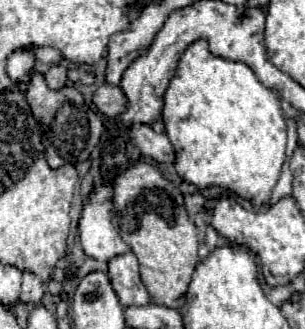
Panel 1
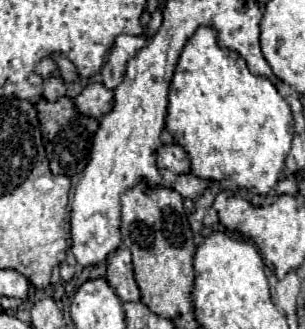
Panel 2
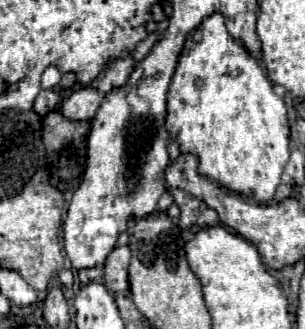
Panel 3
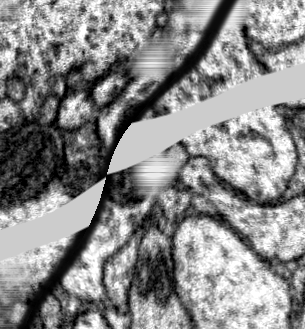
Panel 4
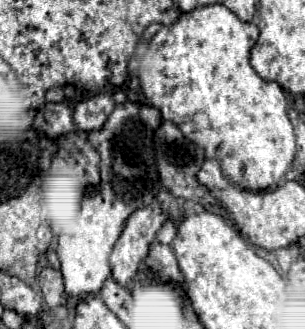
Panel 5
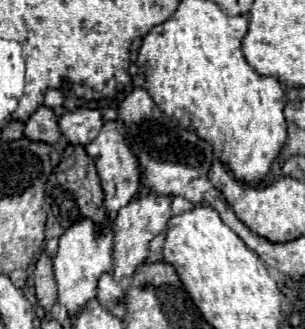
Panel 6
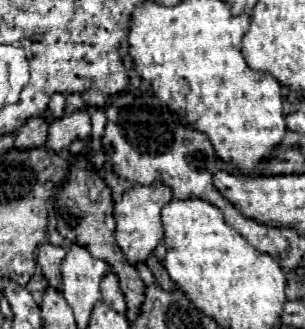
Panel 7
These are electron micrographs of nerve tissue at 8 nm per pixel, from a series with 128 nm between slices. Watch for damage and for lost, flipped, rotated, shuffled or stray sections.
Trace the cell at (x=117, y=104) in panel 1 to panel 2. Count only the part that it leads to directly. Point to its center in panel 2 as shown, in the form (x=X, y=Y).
(x=96, y=101)

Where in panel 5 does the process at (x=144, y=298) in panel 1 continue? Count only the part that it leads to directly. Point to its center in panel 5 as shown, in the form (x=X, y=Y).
(x=142, y=227)

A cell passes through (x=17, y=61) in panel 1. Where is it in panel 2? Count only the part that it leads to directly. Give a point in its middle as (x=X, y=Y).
(x=46, y=67)

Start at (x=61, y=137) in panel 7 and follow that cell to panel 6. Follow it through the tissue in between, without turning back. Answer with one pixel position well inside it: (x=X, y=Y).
(x=81, y=127)

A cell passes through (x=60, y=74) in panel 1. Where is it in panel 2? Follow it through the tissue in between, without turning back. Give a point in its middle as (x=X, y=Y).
(x=55, y=89)

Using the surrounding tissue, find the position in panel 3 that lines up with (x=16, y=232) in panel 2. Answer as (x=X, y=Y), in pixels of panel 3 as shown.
(x=19, y=231)

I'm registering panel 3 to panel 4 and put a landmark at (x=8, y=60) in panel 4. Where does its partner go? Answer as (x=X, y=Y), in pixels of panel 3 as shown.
(x=0, y=72)

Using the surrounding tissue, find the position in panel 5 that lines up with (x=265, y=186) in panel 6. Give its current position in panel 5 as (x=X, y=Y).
(x=267, y=186)

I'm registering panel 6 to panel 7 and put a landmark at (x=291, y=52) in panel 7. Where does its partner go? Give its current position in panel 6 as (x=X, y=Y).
(x=288, y=49)

